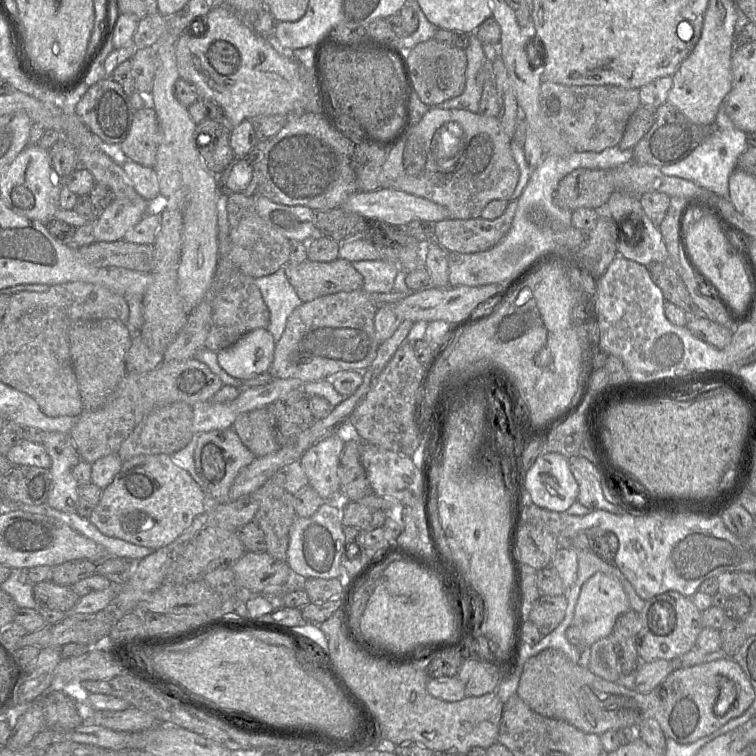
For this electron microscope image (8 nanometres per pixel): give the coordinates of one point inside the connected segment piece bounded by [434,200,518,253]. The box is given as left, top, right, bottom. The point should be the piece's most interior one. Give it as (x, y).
(475, 235)

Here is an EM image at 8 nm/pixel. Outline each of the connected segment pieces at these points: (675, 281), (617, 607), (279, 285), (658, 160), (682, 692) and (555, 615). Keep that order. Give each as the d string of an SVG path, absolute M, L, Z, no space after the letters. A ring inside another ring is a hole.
M652 262L647 268L665 301L681 308L687 314L688 321L689 318L707 318L694 304L684 281L670 262Z
M603 572L591 576L580 590L573 618L573 625L577 626L582 634L582 646L590 647L596 641L610 636L617 618L629 609L627 594L617 579Z
M285 267L279 268L273 274L256 278L255 284L269 310L269 324L266 329L277 343L283 334L288 317L303 302L289 283Z
M665 102L656 109L655 121L650 130L633 148L633 161L657 167L677 163L686 158L716 130L716 123L713 122L710 125L695 124L672 104Z
M545 649L526 661L517 694L535 712L566 721L585 733L601 735L606 731L617 732L654 719L665 737L679 744L690 744L710 735L741 716L755 699L755 689L741 666L724 655L713 656L694 666L674 669L651 692L641 694L604 680L589 668L571 662L559 649ZM725 681L732 681L735 686L735 700L729 707L726 707L729 696L721 694Z
M540 595L532 606L529 620L536 625L542 637L547 636L563 621L566 608L565 595Z

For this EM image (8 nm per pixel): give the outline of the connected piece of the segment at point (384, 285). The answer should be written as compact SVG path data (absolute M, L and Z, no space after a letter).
M362 260L351 262L363 276L362 289L368 293L393 291L394 280L400 271L397 262L389 260Z

